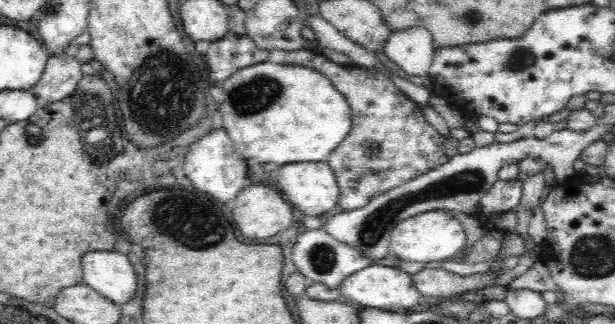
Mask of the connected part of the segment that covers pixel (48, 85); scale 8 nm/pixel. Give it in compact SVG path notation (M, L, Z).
M62 50L47 59L40 80L29 90L38 101L39 108L58 102L74 94L82 74L82 62L72 50Z

